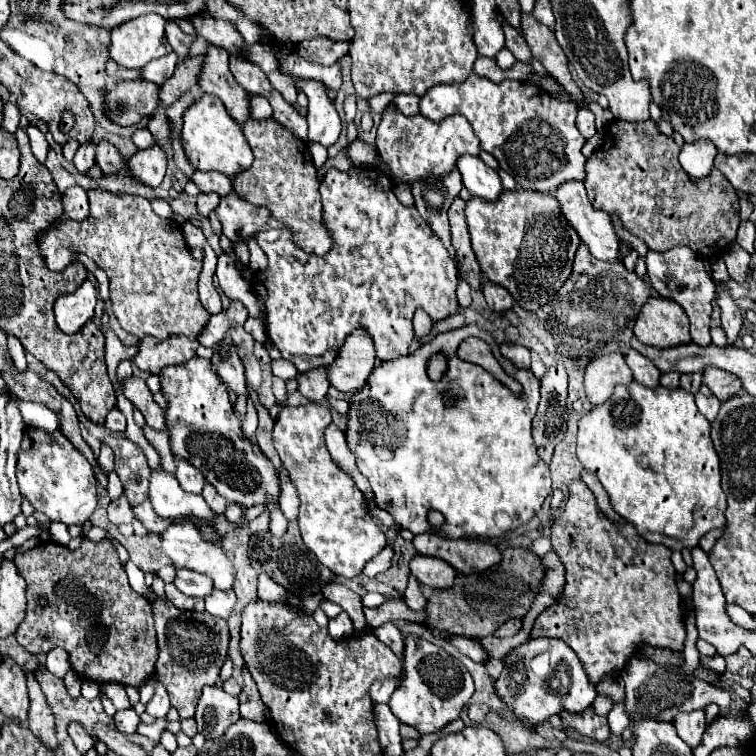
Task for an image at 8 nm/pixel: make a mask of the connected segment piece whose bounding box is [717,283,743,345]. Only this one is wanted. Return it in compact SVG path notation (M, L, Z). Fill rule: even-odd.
M717 283L717 303L721 307L721 327L727 335L727 345L733 345L739 337L743 317L741 317L739 309L735 307L735 301L731 299L729 291L721 283Z

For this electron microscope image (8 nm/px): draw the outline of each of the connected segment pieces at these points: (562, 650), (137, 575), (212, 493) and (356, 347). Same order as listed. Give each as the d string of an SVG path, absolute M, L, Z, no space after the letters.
M549 637L529 639L503 659L503 671L495 683L495 693L513 713L517 723L529 723L531 727L537 727L551 715L563 711L581 713L597 697L575 651L561 639Z
M129 561L129 563L125 565L125 571L127 571L127 577L129 577L129 585L131 585L131 589L133 589L135 593L143 595L143 597L145 597L149 603L153 603L155 599L153 599L153 593L151 593L151 589L145 585L143 571L139 571L139 569L135 567L135 563L133 563L133 561Z
M205 483L205 489L203 489L203 497L207 501L207 505L217 513L217 515L223 515L225 507L227 507L227 501L213 489L213 485Z
M363 329L351 333L337 357L337 361L327 367L327 377L331 387L343 393L357 393L375 367L375 349L369 333Z

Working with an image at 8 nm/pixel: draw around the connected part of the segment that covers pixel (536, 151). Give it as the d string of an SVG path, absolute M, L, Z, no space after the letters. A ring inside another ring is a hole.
M471 71L467 81L435 85L421 97L421 115L427 119L441 121L455 113L467 117L475 135L481 141L481 149L491 153L499 161L499 167L503 171L507 171L521 189L553 193L553 189L557 189L557 185L561 185L565 181L583 181L585 179L585 157L581 153L585 139L581 137L581 133L575 127L577 105L573 101L555 99L531 81L493 83L487 77L479 77L475 71Z

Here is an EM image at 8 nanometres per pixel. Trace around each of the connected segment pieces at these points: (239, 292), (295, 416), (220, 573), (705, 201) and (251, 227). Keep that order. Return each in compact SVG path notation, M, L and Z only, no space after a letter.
M223 253L219 257L219 261L217 261L217 273L215 275L219 279L219 287L223 289L223 293L229 299L241 301L249 309L249 315L253 315L253 317L261 317L263 315L261 301L253 293L251 283L241 277L241 273L239 273L239 269L235 265L235 259L231 255Z
M307 403L307 405L297 405L297 407L283 407L281 413L275 419L273 425L273 447L277 449L285 469L289 471L289 479L295 485L299 493L299 531L303 543L315 553L318 561L328 567L335 575L347 578L354 578L363 571L365 563L373 559L385 545L385 533L383 529L373 521L363 493L357 489L353 483L351 475L345 473L329 455L323 439L323 431L331 423L331 411L325 405L319 403Z
M173 521L161 535L161 549L165 551L165 555L173 561L173 565L179 569L191 569L197 571L201 575L207 575L213 579L215 589L221 591L229 591L233 585L233 565L229 563L229 559L225 557L221 543L207 543L201 533L197 531L195 525L191 525L191 521Z
M651 119L641 123L613 121L605 143L587 159L585 187L589 201L595 209L619 213L623 227L641 237L653 251L685 245L701 259L721 257L737 235L737 193L715 167L709 177L691 181L681 169L677 155L679 145L673 137L659 133Z
M235 193L221 197L221 203L217 205L215 215L223 225L223 233L231 241L241 241L241 239L249 237L269 219L267 209L257 207L257 205L241 199Z

